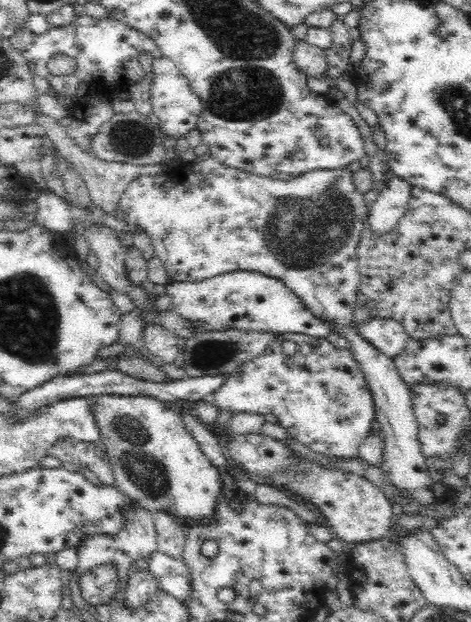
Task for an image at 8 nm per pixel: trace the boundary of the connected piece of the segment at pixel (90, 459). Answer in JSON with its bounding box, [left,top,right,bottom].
[47,440,116,486]

